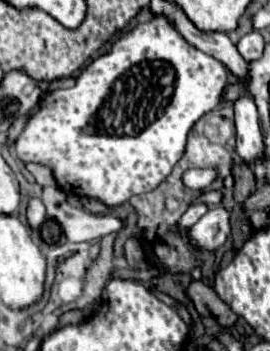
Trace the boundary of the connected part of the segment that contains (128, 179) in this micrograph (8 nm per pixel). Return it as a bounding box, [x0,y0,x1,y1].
[16,17,228,207]

